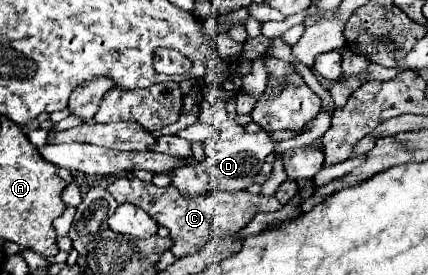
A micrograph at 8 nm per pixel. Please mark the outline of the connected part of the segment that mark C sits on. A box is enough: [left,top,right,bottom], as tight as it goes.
[106,178,282,258]

